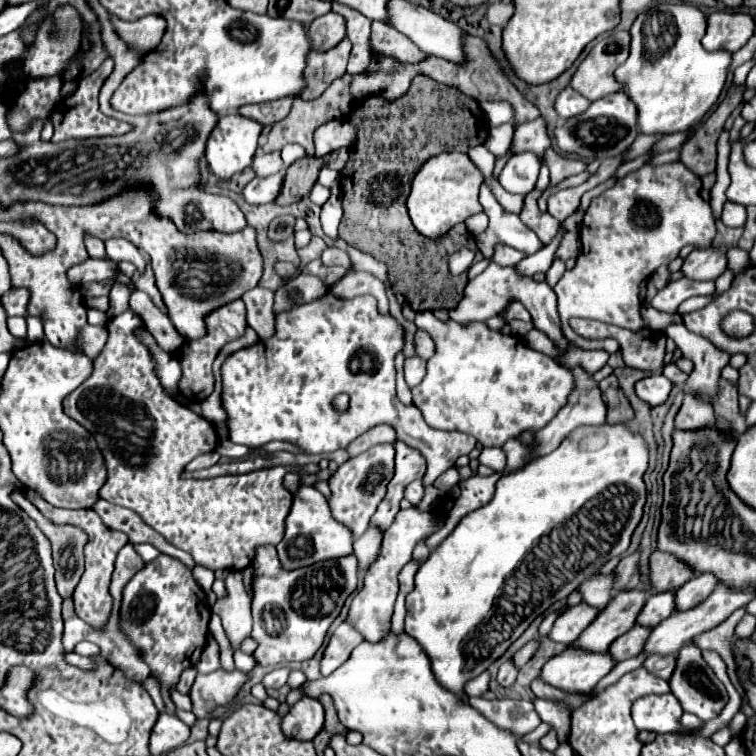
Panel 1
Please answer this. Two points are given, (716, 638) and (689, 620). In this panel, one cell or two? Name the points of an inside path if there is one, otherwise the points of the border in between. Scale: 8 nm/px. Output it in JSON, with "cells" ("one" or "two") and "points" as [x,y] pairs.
{"cells":"two","points":[[692,642],[699,635],[705,634],[713,629],[713,627],[718,627],[722,622],[725,622],[725,619],[728,619],[737,609],[746,607]]}

